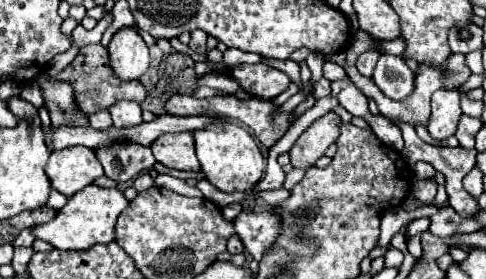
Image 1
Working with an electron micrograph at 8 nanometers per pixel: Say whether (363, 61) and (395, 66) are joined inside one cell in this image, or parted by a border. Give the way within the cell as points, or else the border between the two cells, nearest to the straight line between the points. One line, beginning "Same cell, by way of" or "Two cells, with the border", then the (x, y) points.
Two cells, with the border (372, 79), (376, 64), (378, 63), (378, 60), (381, 58), (382, 54)

